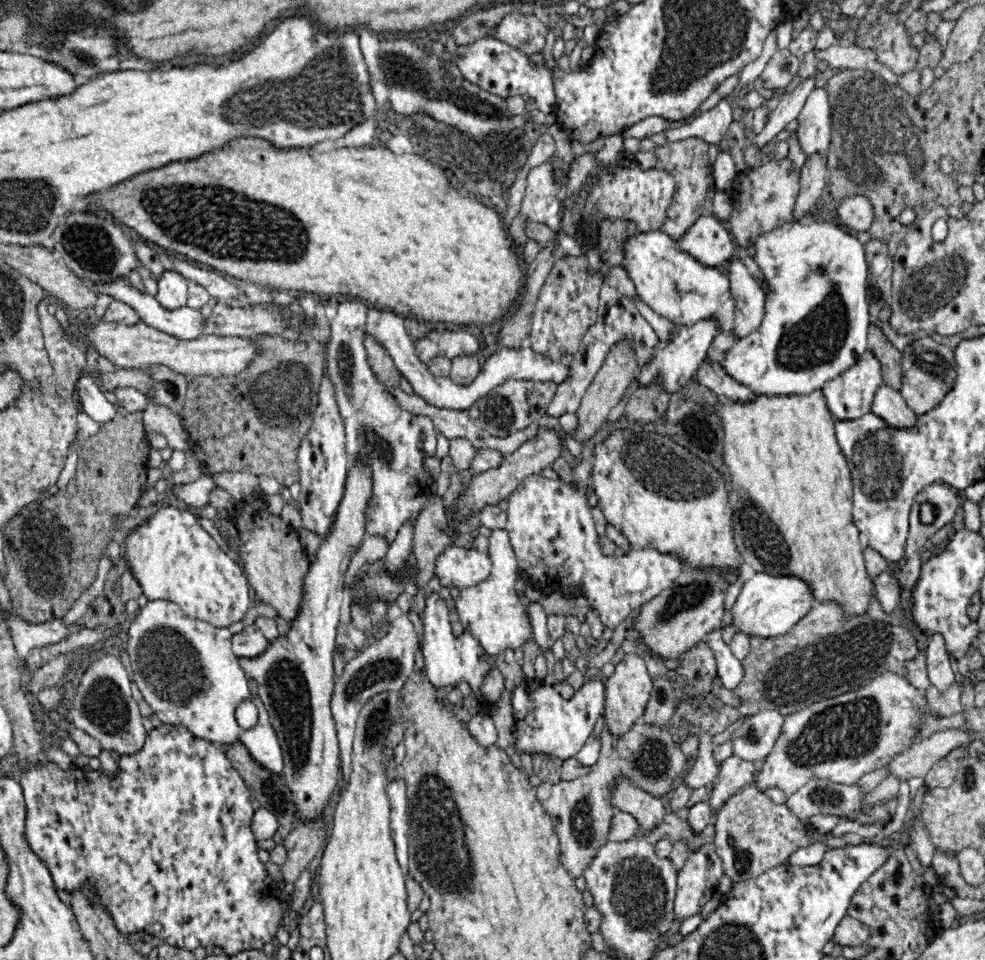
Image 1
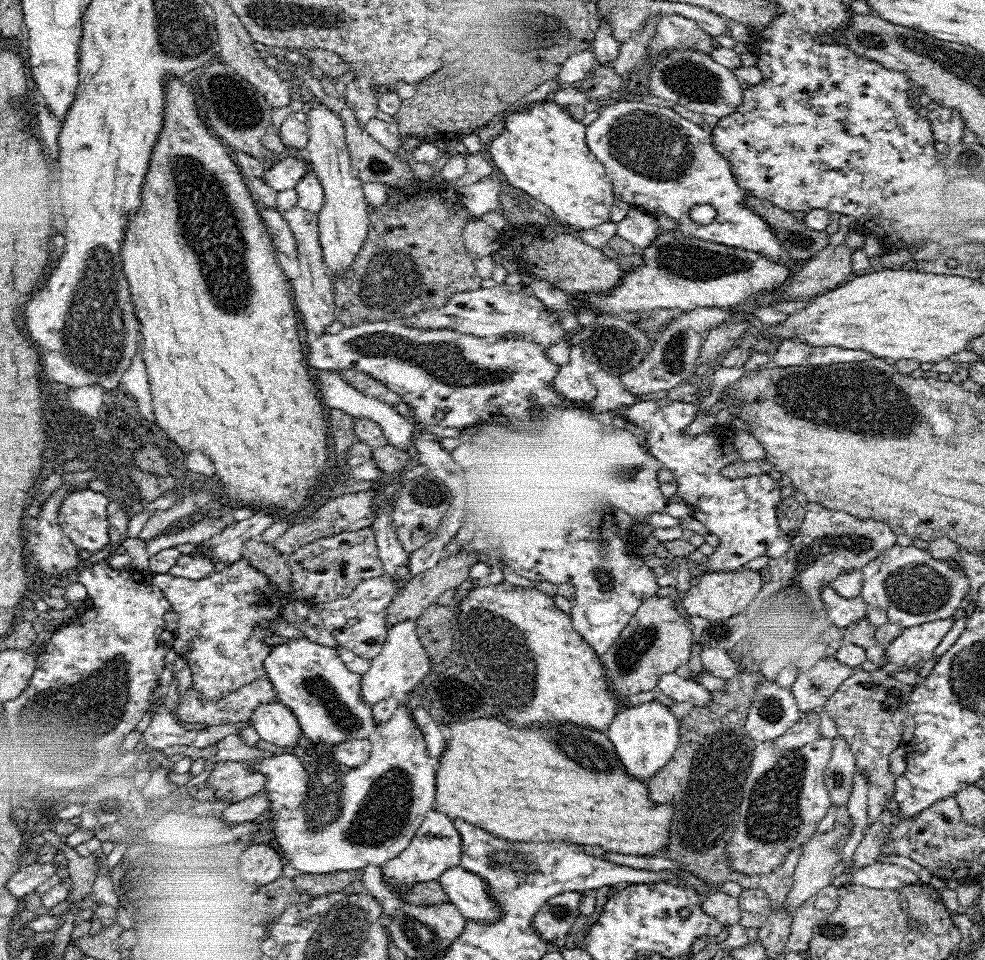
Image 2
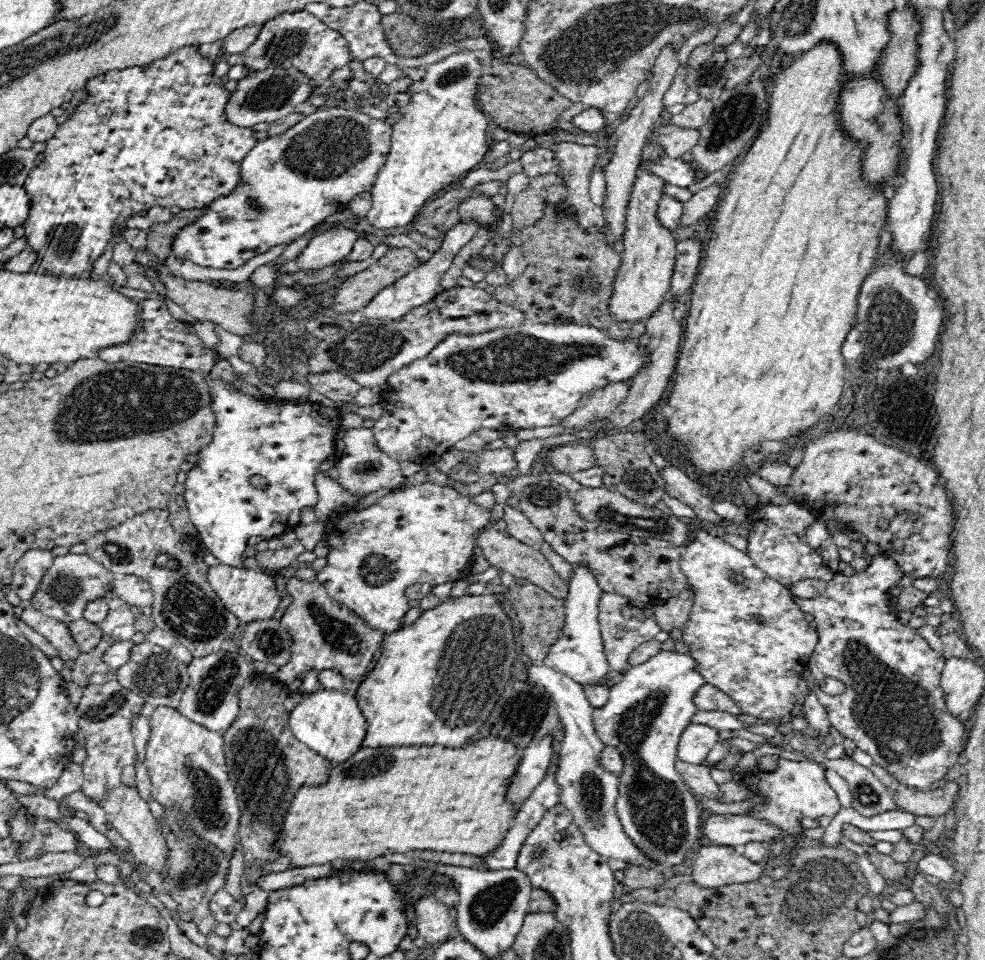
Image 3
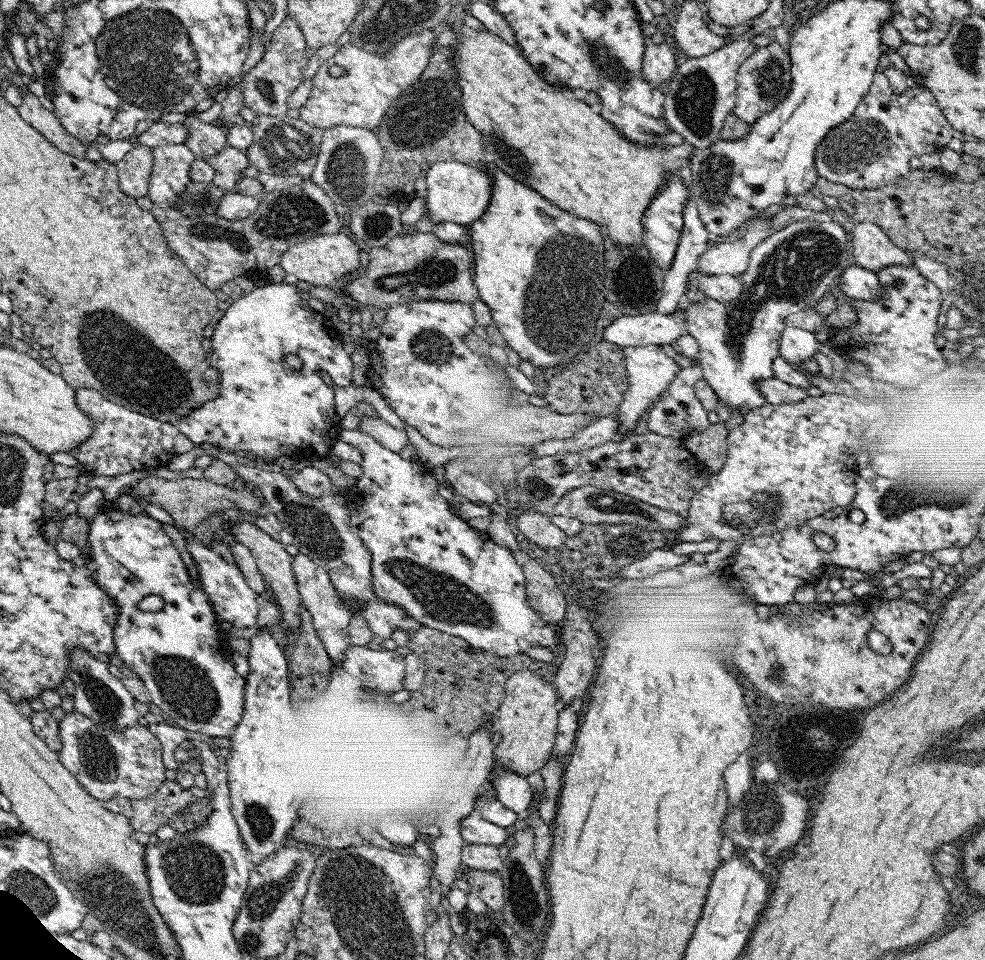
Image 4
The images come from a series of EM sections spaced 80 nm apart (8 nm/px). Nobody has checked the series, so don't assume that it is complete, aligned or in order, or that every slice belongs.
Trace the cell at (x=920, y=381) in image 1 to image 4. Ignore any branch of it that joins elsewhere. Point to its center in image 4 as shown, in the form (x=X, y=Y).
(x=764, y=78)

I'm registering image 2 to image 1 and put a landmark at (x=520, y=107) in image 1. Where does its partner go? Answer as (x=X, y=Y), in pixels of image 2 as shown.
(x=122, y=540)

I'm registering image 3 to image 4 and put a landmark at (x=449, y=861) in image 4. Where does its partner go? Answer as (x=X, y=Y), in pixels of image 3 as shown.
(x=641, y=127)

